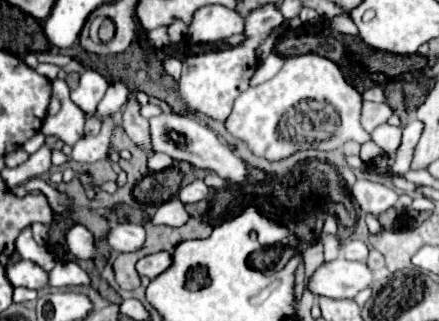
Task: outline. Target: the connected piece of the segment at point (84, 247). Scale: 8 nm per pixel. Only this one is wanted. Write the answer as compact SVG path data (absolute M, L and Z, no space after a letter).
M78 222L68 228L66 246L78 260L92 260L96 256L96 246L94 246L92 232Z

